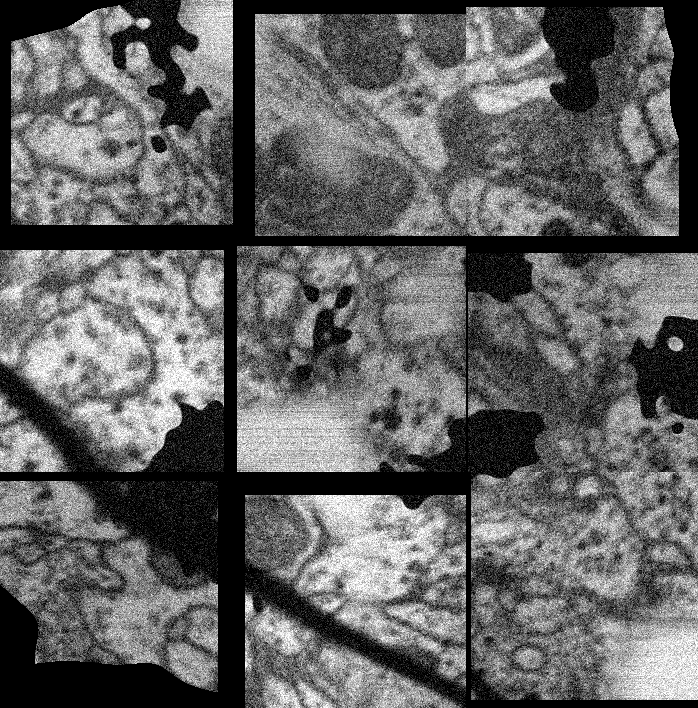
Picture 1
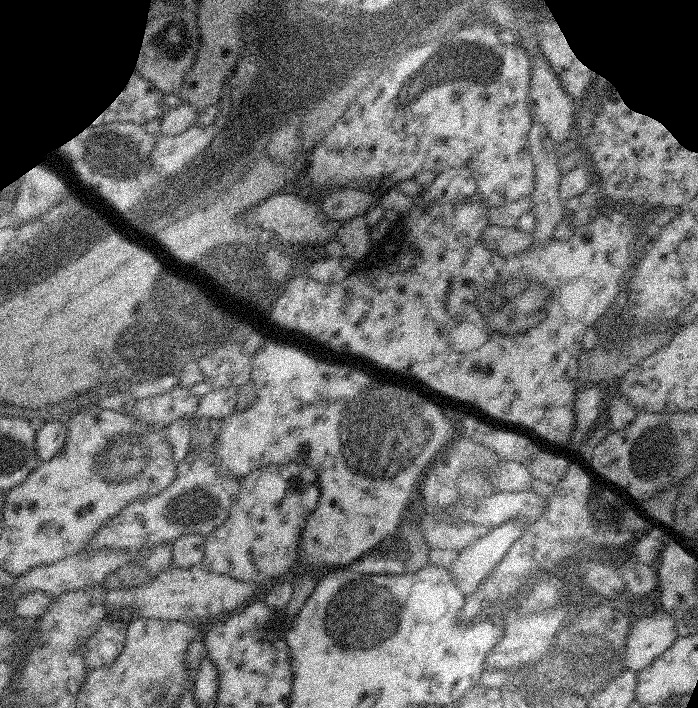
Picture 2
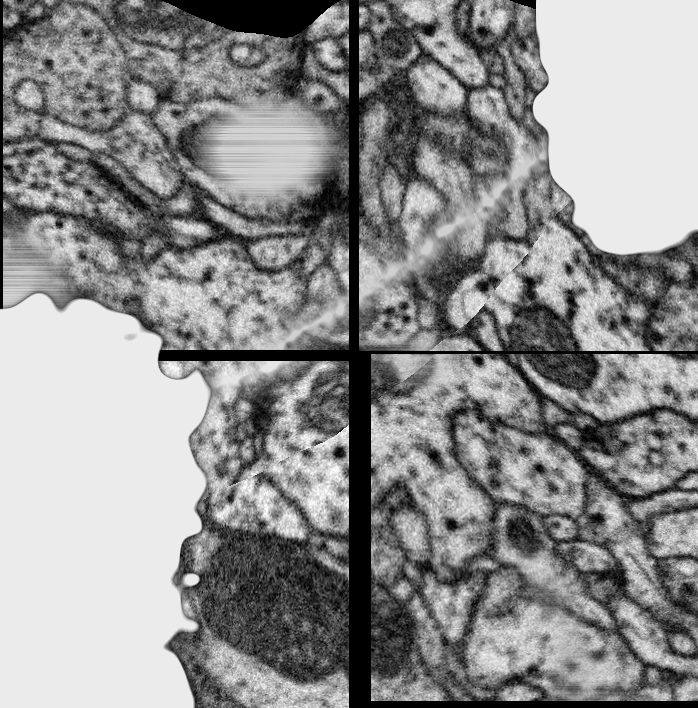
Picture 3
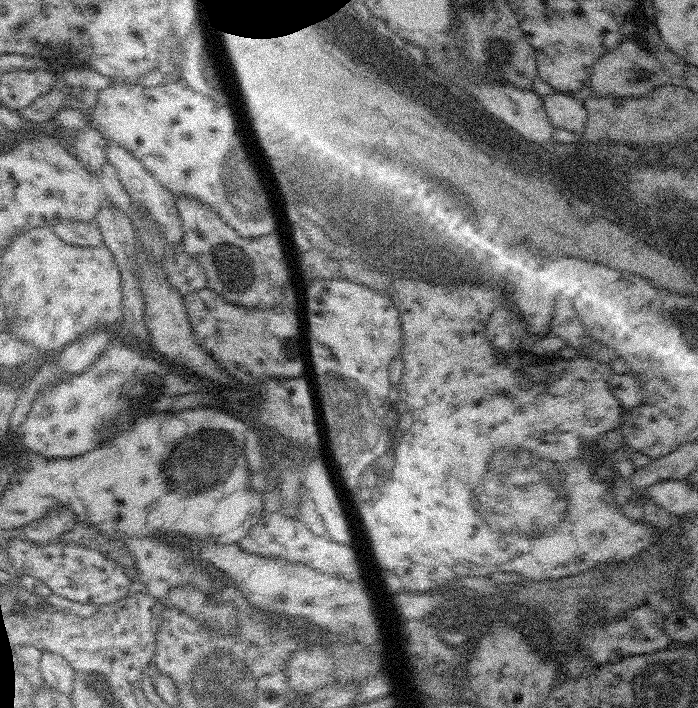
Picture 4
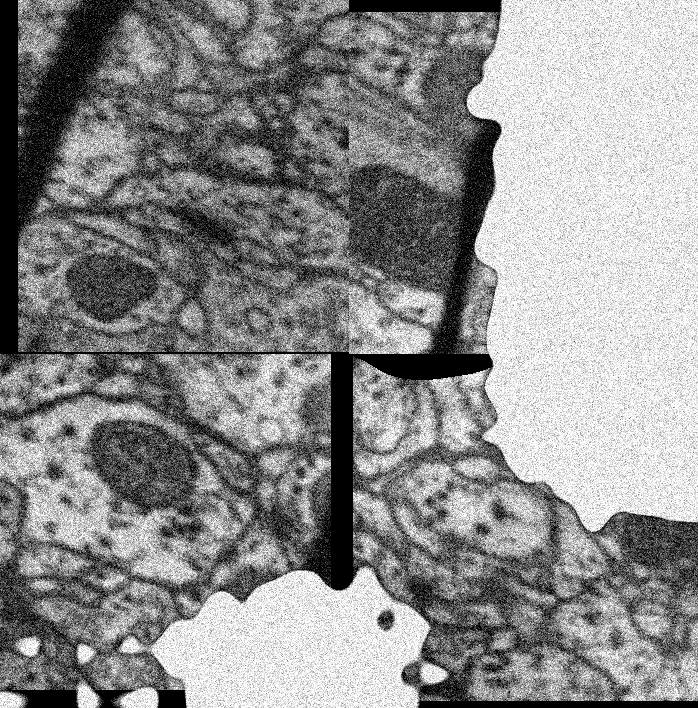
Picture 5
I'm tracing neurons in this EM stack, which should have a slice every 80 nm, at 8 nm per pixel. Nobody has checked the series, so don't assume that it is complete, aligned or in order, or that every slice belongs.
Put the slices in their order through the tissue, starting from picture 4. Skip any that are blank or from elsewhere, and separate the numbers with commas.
4, 2, 3, 5, 1

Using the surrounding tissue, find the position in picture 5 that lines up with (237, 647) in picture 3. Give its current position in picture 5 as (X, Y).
(455, 194)

